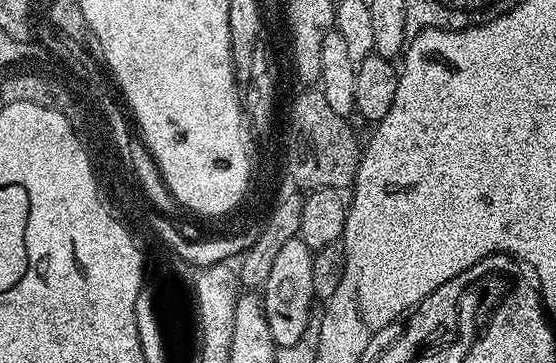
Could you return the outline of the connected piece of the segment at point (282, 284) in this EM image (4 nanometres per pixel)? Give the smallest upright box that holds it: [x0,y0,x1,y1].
[263,236,315,347]

